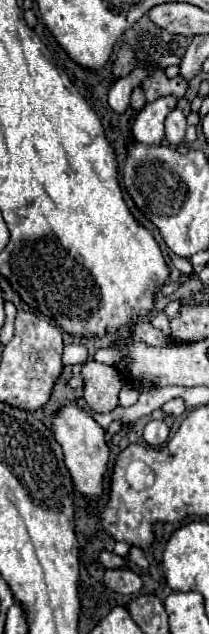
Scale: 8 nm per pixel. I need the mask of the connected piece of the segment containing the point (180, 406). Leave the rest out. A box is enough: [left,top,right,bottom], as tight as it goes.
[160,398,186,418]

